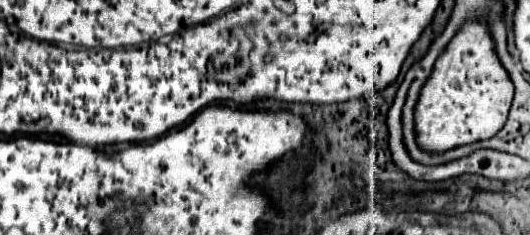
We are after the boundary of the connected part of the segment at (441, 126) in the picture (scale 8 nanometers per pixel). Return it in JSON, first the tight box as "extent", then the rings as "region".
{"extent":[414,18,514,154],"region":[[[468,18],[438,56],[414,106],[416,144],[428,154],[490,140],[504,128],[514,98],[514,84],[502,66],[488,24]]]}

